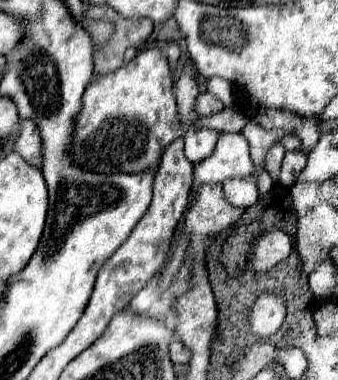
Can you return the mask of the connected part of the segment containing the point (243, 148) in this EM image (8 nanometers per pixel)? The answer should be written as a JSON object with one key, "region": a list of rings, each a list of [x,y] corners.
{"region":[[[222,132],[214,152],[206,160],[194,164],[194,186],[250,176],[256,176],[260,196],[270,190],[272,178],[267,171],[254,168],[254,162],[248,156],[248,142],[242,134]]]}

